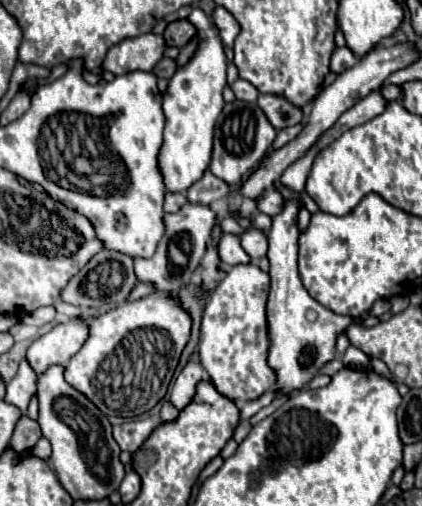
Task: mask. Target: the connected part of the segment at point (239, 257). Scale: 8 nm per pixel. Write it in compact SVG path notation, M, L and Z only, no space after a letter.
M223 233L221 239L217 241L217 255L221 259L223 265L229 265L229 267L235 267L235 265L245 265L245 263L251 263L253 259L245 253L245 249L241 247L239 243L239 237L237 235L229 235L229 233Z

